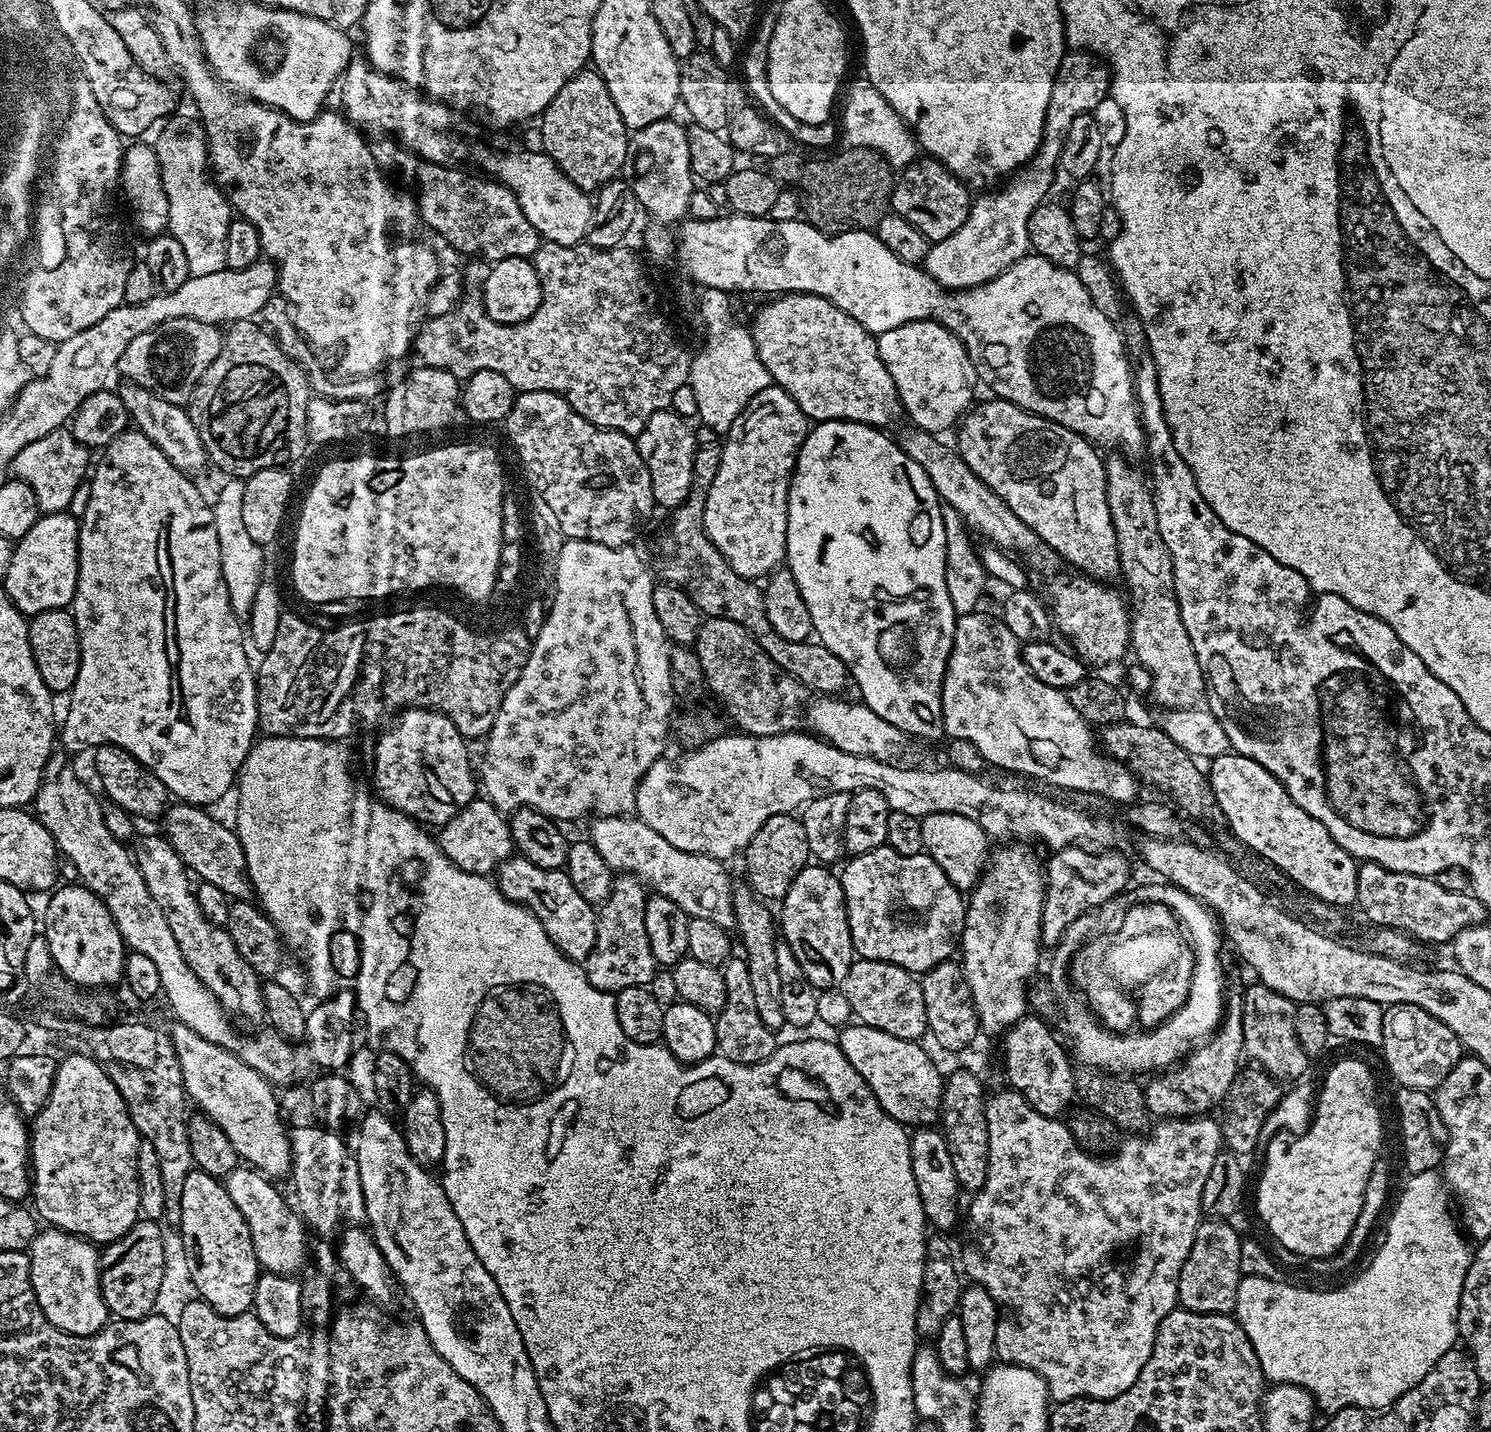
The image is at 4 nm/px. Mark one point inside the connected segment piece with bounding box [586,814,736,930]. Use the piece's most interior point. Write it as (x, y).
(700, 884)

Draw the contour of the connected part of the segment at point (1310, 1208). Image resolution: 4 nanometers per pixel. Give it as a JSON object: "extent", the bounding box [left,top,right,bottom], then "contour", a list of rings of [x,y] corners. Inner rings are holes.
{"extent":[1256,1060,1384,1262],"contour":[[[1340,1060],[1324,1076],[1324,1085],[1319,1085],[1318,1095],[1315,1097],[1315,1113],[1312,1122],[1304,1133],[1289,1139],[1285,1148],[1272,1146],[1263,1153],[1264,1173],[1256,1184],[1256,1212],[1260,1215],[1262,1223],[1268,1227],[1268,1232],[1288,1252],[1296,1256],[1309,1256],[1313,1262],[1319,1262],[1340,1251],[1340,1247],[1350,1238],[1350,1230],[1354,1230],[1354,1222],[1358,1222],[1358,1214],[1362,1210],[1363,1195],[1358,1190],[1364,1189],[1366,1182],[1370,1182],[1370,1174],[1374,1166],[1381,1159],[1380,1147],[1384,1144],[1384,1124],[1380,1121],[1380,1108],[1376,1105],[1376,1084],[1372,1081],[1372,1072],[1360,1060]]]}

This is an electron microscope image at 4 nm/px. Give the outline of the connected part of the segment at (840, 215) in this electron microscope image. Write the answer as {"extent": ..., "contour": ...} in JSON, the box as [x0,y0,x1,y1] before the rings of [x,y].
{"extent":[772,146,895,235],"contour":[[[851,146],[845,149],[828,158],[810,160],[798,152],[790,154],[788,152],[785,156],[776,158],[774,162],[776,166],[773,165],[772,168],[779,179],[783,180],[786,177],[785,183],[798,192],[805,220],[820,232],[827,232],[829,235],[848,232],[851,229],[873,229],[889,207],[892,185],[895,183],[894,170],[876,151]]]}

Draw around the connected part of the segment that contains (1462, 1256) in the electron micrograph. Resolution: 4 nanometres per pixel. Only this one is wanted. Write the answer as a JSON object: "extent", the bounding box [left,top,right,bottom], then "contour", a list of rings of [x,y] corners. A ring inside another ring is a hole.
{"extent":[1234,1170,1474,1414],"contour":[[[1436,1170],[1414,1173],[1409,1175],[1406,1180],[1408,1181],[1405,1182],[1404,1189],[1401,1190],[1400,1197],[1396,1200],[1396,1209],[1393,1210],[1392,1217],[1388,1220],[1388,1233],[1385,1234],[1384,1241],[1381,1242],[1380,1249],[1377,1250],[1376,1257],[1372,1260],[1372,1265],[1353,1284],[1344,1284],[1341,1288],[1328,1288],[1325,1292],[1319,1292],[1316,1288],[1295,1288],[1294,1285],[1288,1284],[1287,1279],[1271,1280],[1270,1278],[1241,1275],[1234,1315],[1236,1321],[1242,1326],[1242,1330],[1246,1330],[1246,1338],[1250,1342],[1250,1346],[1254,1346],[1254,1354],[1258,1354],[1258,1362],[1264,1371],[1265,1381],[1272,1384],[1302,1386],[1316,1400],[1317,1409],[1321,1413],[1331,1414],[1343,1408],[1383,1410],[1392,1407],[1392,1403],[1398,1397],[1406,1394],[1411,1388],[1416,1388],[1418,1382],[1422,1382],[1422,1378],[1426,1378],[1426,1374],[1430,1374],[1430,1370],[1436,1365],[1438,1358],[1442,1358],[1442,1354],[1446,1354],[1457,1343],[1456,1319],[1460,1309],[1460,1295],[1468,1267],[1472,1265],[1474,1252],[1471,1247],[1468,1249],[1469,1241],[1466,1239],[1457,1217],[1456,1220],[1452,1217],[1452,1208],[1448,1205],[1450,1192],[1441,1173]]]}

